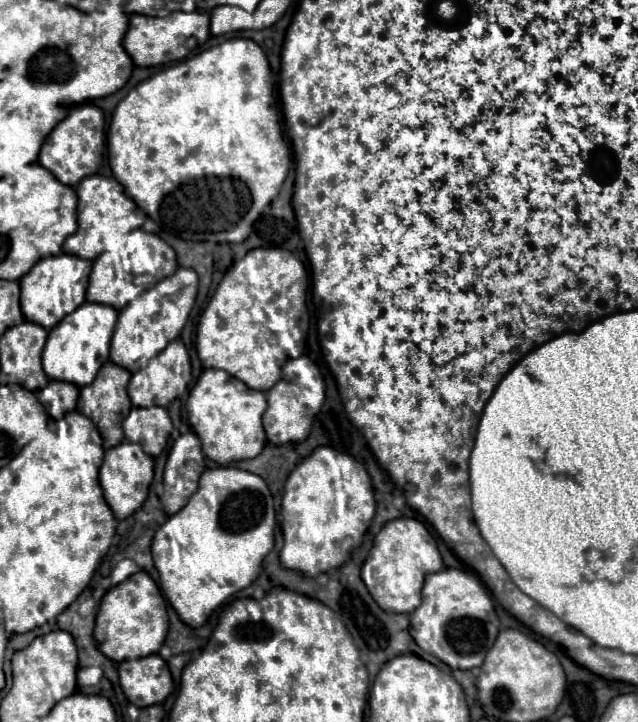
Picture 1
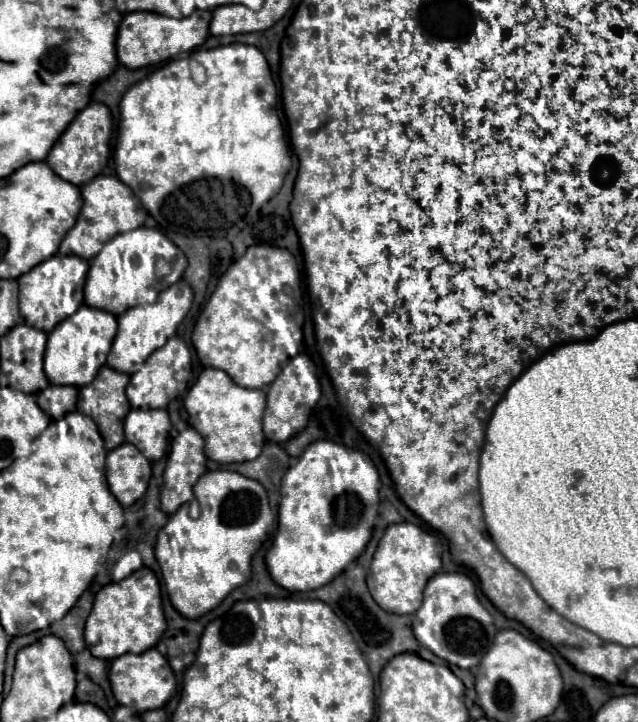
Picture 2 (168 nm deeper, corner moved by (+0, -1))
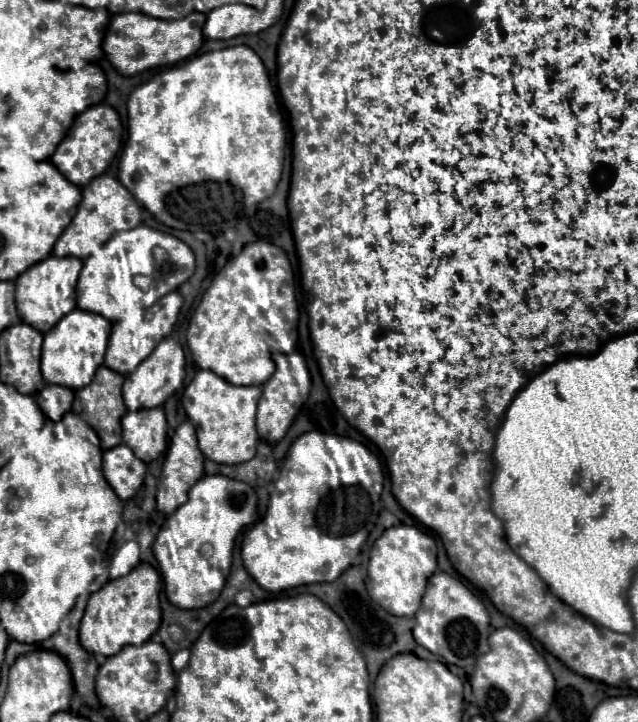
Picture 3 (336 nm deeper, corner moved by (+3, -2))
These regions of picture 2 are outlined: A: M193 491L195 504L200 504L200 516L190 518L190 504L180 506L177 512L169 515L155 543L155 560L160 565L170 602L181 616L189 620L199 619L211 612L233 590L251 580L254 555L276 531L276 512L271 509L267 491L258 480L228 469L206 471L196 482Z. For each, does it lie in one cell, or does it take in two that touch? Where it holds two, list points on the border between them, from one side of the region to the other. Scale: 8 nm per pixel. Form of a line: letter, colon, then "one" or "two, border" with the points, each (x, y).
A: one

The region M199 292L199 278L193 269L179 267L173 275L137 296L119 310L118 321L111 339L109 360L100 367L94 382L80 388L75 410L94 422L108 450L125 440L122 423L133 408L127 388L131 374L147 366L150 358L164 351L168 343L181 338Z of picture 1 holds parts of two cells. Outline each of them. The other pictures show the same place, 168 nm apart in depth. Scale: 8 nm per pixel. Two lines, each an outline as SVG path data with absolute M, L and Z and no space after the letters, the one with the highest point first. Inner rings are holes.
M179 267L173 275L137 296L119 310L118 321L111 339L109 360L129 373L147 366L150 358L164 351L168 343L181 338L199 292L199 278L193 269Z
M108 360L104 366L100 367L99 374L96 374L94 382L80 388L75 410L94 422L94 425L98 428L99 434L103 439L102 446L105 450L108 450L121 443L122 440L125 440L122 423L125 416L128 416L129 411L133 408L130 396L128 396L127 393L130 379L131 373Z

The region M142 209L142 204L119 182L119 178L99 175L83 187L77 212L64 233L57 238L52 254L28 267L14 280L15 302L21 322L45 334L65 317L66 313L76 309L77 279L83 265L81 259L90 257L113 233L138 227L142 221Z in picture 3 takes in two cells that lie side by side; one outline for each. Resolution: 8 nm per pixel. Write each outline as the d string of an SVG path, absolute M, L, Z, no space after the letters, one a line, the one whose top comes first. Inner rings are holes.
M105 174L94 177L87 186L82 188L82 199L78 203L77 212L74 213L73 220L70 221L64 233L57 238L52 254L59 258L90 257L93 251L108 241L113 233L138 227L142 221L142 209L142 204L119 182L119 178Z
M51 254L45 260L28 267L17 280L15 302L21 322L31 325L41 334L48 333L66 313L76 309L76 286L79 273L82 269L82 260L79 258L55 257Z

